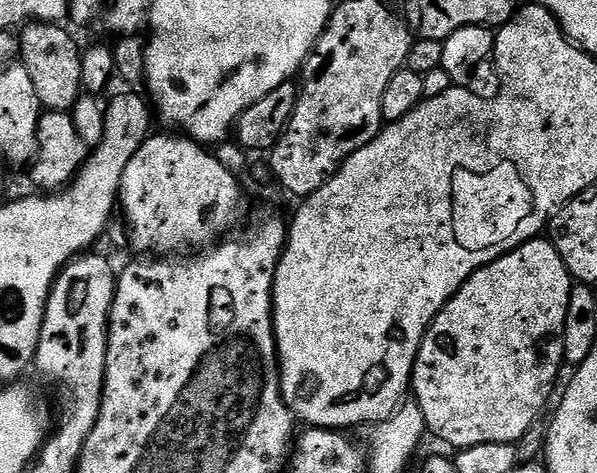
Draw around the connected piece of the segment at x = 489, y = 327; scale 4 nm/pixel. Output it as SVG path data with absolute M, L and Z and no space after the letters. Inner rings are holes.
M543 237L530 239L528 243L522 243L516 251L494 259L489 265L477 269L461 285L461 289L443 306L441 313L431 323L430 329L425 333L421 349L415 358L415 371L411 375L410 390L413 392L414 402L418 403L421 413L427 422L428 432L436 435L443 443L448 443L454 449L464 447L476 447L486 443L518 444L518 439L535 423L535 418L543 411L547 398L551 395L551 386L559 375L559 366L564 366L563 334L565 333L565 313L569 313L569 297L573 280L567 271L565 261L557 253L554 243Z

